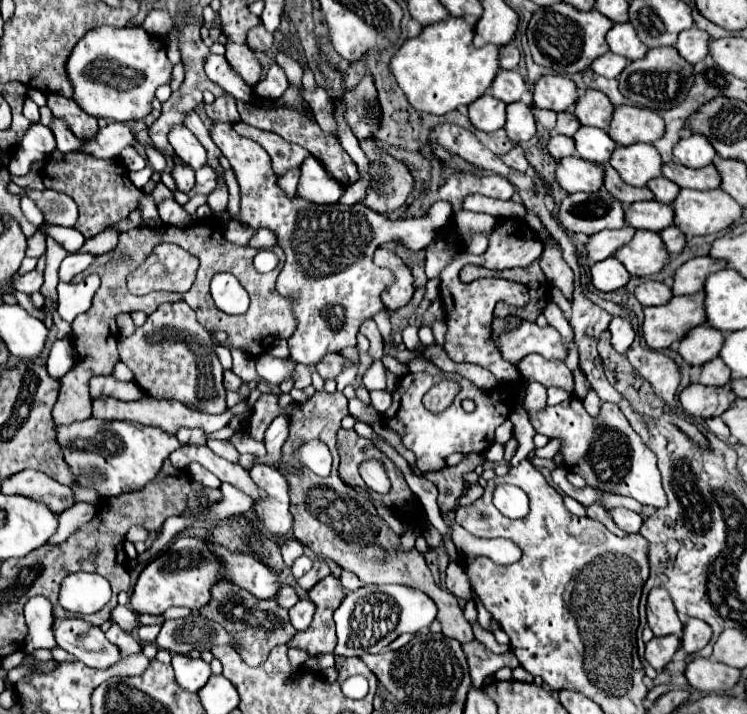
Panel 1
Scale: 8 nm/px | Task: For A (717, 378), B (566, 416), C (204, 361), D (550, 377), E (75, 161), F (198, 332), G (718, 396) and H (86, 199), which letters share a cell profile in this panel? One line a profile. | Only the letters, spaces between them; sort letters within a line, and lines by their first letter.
A
B
C F
D
E H
G

